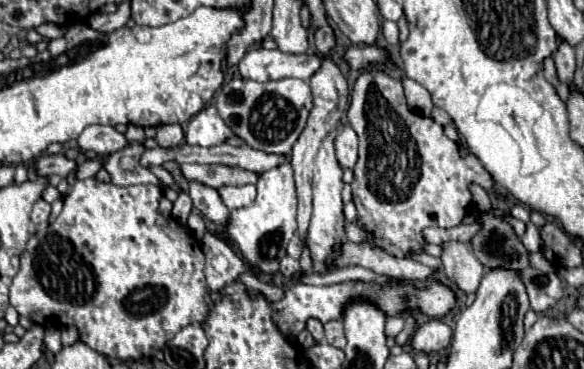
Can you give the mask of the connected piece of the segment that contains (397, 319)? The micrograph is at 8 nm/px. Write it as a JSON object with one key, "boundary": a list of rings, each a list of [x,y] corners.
{"boundary":[[[393,315],[393,317],[389,317],[389,319],[387,319],[385,333],[387,333],[389,337],[395,337],[395,335],[403,329],[403,325],[405,325],[405,319],[403,319],[401,315]]]}

